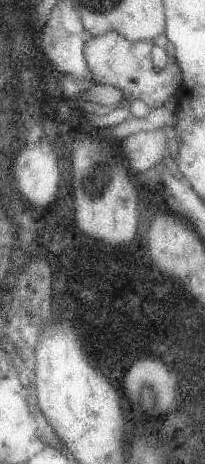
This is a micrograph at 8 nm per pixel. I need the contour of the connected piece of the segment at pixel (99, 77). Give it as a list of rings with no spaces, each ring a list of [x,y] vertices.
[[[108,32],[91,37],[86,42],[83,52],[95,84],[120,88],[127,102],[140,99],[152,110],[165,104],[172,96],[176,96],[176,90],[180,86],[180,66],[176,64],[174,58],[170,58],[168,64],[166,62],[166,66],[158,72],[153,70],[149,50],[154,46],[153,42],[128,42],[126,38],[120,37],[120,34]]]

